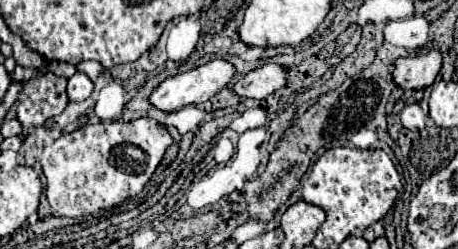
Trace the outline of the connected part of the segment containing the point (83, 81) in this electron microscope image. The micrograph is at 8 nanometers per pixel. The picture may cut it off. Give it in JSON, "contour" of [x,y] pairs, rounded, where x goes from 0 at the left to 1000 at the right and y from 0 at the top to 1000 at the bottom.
{"contour":[[[164,293],[159,309],[151,309],[146,333],[146,390],[151,406],[186,406],[203,365],[203,325],[186,301],[186,293]]]}

